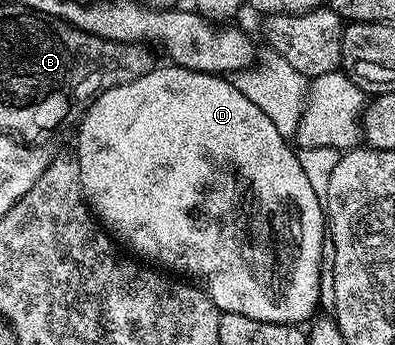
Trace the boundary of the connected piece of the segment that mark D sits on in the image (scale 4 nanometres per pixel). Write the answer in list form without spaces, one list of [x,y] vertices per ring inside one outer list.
[[[157,65],[146,76],[138,76],[138,80],[130,80],[130,84],[101,90],[93,98],[92,105],[83,111],[78,122],[80,131],[76,134],[74,153],[80,169],[80,187],[84,193],[84,201],[102,223],[103,229],[121,247],[129,246],[124,248],[133,255],[141,259],[149,258],[144,260],[161,267],[169,266],[164,267],[169,271],[181,270],[184,273],[181,275],[184,276],[192,273],[191,277],[223,313],[250,316],[250,320],[259,322],[307,323],[317,313],[320,305],[319,264],[322,262],[322,244],[326,233],[326,207],[310,186],[299,163],[297,151],[290,145],[289,139],[284,138],[278,128],[274,128],[270,116],[266,116],[266,112],[262,112],[258,104],[246,100],[246,96],[238,92],[235,81],[218,74],[203,74],[181,66],[163,65]]]

